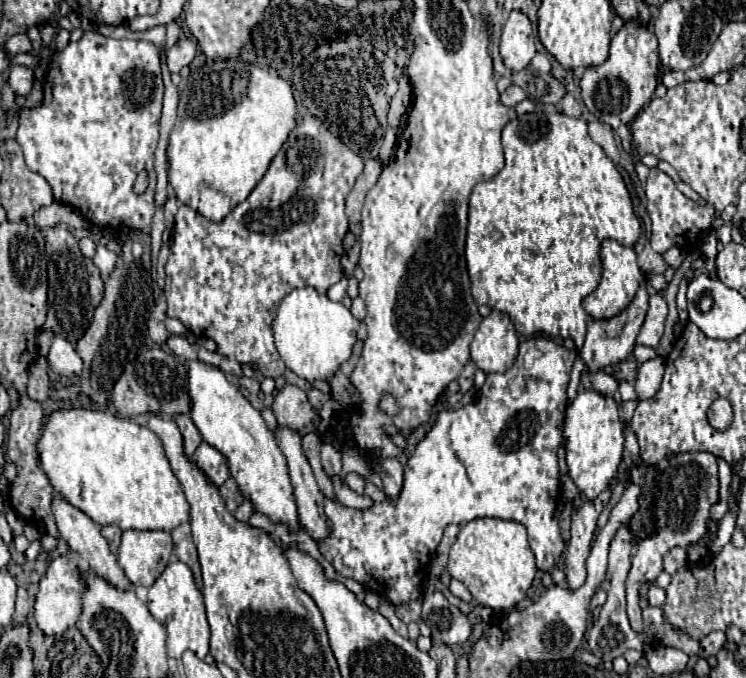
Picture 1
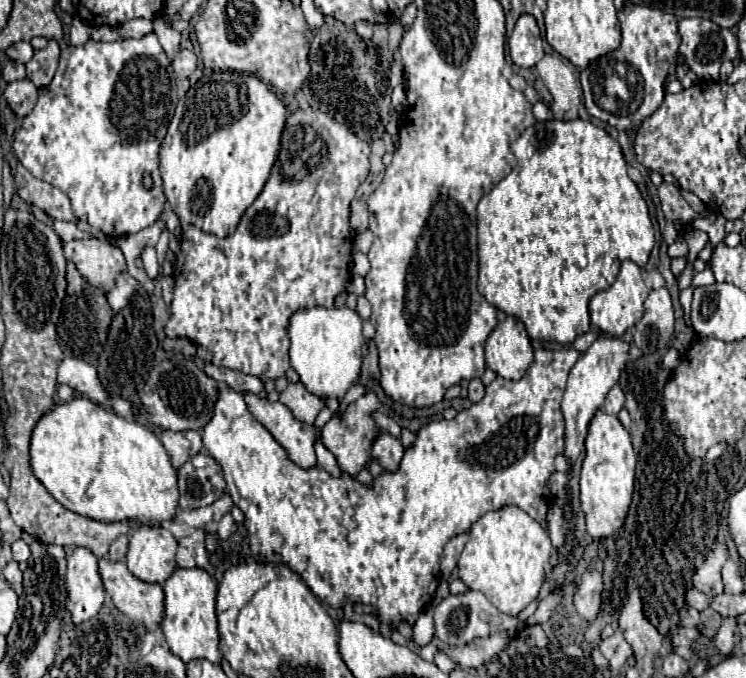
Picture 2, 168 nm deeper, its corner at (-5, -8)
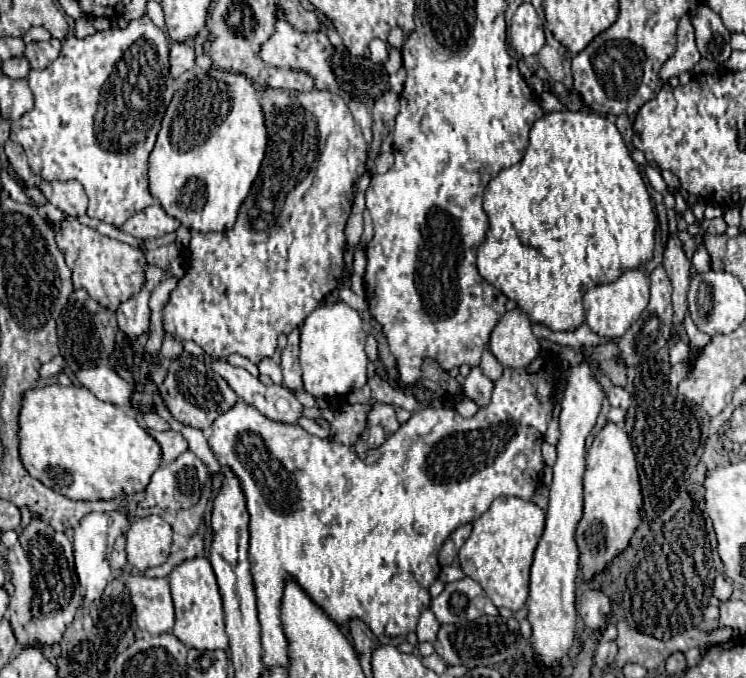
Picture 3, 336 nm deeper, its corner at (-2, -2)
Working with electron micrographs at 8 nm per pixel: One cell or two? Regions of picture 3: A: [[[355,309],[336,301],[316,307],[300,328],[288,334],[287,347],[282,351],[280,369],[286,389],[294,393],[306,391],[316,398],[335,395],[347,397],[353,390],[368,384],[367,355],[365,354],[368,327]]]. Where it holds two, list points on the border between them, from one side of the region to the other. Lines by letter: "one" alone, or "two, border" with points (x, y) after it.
A: two, border (300, 328), (297, 358), (301, 369), (301, 380), (304, 390)

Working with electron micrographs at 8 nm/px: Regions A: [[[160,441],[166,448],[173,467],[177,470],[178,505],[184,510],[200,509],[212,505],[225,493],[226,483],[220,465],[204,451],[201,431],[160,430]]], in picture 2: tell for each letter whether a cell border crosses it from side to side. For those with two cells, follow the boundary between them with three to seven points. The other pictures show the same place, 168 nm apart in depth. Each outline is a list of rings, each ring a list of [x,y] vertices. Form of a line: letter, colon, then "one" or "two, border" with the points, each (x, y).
A: two, border (203, 451), (201, 450), (194, 454), (176, 469)

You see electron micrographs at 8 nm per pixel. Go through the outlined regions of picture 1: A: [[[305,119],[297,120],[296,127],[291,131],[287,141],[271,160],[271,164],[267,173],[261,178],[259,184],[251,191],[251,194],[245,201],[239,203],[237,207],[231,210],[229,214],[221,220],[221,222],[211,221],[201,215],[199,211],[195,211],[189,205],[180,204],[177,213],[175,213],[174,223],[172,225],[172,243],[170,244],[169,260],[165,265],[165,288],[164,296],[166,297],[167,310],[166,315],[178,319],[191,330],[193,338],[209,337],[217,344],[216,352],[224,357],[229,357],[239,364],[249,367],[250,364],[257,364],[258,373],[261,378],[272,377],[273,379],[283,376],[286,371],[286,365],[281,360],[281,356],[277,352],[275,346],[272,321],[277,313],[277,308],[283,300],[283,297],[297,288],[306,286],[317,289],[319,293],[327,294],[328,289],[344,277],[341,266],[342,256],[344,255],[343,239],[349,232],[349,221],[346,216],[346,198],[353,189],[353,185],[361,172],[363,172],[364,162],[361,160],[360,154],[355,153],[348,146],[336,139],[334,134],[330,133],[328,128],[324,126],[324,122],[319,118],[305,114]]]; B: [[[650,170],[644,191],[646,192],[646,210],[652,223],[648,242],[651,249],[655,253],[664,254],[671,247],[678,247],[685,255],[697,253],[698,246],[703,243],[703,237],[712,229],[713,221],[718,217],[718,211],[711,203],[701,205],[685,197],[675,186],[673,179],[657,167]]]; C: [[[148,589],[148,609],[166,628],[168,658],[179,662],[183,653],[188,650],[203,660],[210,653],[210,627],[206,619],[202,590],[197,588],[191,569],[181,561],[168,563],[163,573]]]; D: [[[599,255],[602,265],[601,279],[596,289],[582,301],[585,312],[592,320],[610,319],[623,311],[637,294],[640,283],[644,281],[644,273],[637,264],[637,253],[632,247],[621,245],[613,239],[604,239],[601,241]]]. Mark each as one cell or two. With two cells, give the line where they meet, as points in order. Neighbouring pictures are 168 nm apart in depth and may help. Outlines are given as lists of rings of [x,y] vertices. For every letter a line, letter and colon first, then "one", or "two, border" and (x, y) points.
A: one
B: one
C: one
D: one

